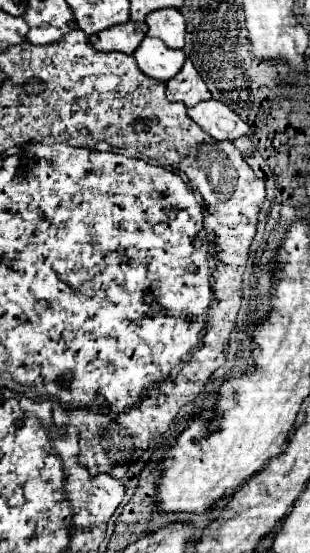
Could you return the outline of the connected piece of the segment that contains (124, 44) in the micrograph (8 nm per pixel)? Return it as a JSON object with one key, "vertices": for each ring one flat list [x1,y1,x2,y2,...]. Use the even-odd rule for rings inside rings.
{"vertices":[[128,21,124,25,114,25,112,29,104,29,96,35,92,35,90,39,92,39,94,49,106,51,106,53,120,51,120,53,132,55,136,51,136,47,140,45,140,41,144,39,146,29,148,29,146,23]]}

